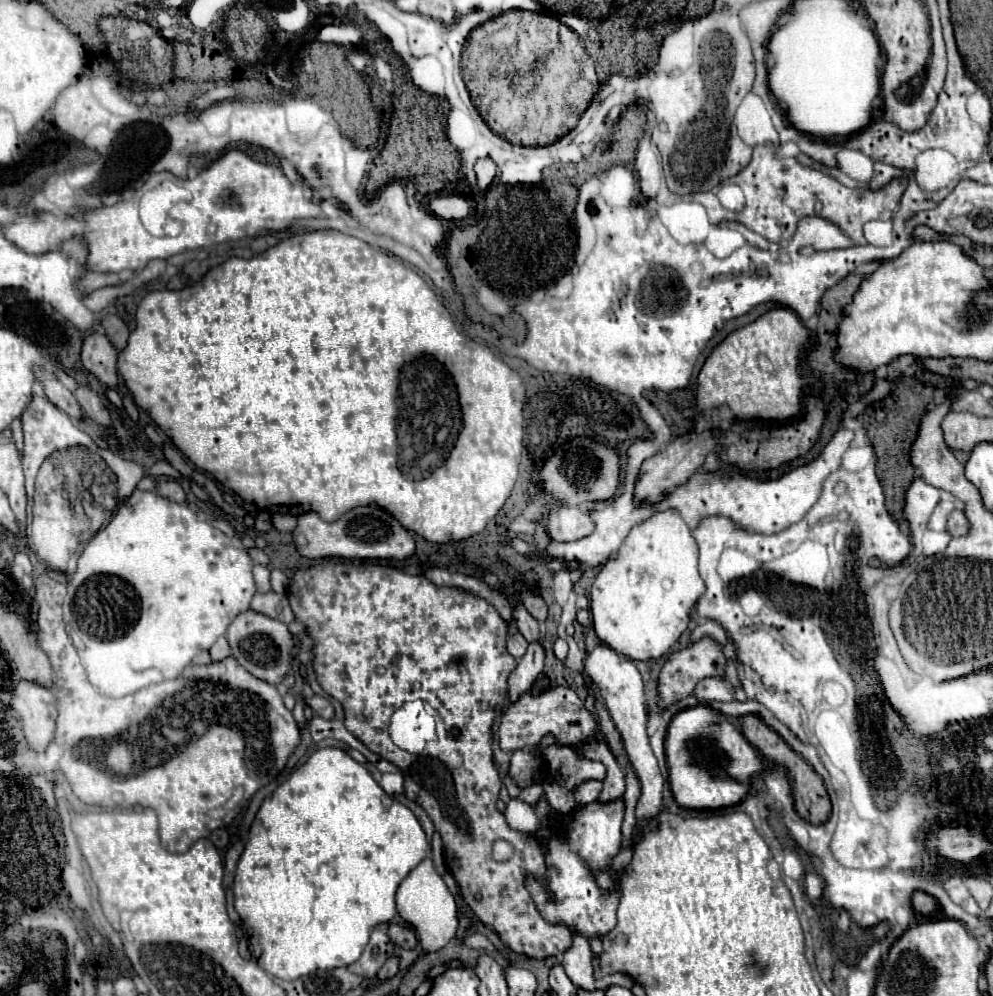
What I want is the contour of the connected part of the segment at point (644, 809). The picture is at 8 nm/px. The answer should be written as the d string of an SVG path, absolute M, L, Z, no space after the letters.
M607 645L595 647L591 653L587 653L583 663L585 663L585 673L597 685L599 695L603 697L603 701L605 701L621 737L623 737L625 753L627 753L627 757L629 757L629 761L635 769L635 773L639 775L641 799L637 803L637 819L639 819L639 823L643 819L653 819L663 807L663 793L661 793L663 791L663 777L659 773L657 759L651 751L649 737L645 733L647 709L645 709L645 691L643 691L643 681L641 681L639 669L635 667L635 663L631 659L627 659L625 655L609 649Z

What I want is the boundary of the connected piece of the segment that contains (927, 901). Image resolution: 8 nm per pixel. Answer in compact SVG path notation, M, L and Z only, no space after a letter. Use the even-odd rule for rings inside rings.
M915 891L915 893L913 893L913 909L915 909L919 915L931 915L931 913L935 913L935 911L939 909L939 905L937 905L937 901L935 901L931 895L927 895L925 891Z

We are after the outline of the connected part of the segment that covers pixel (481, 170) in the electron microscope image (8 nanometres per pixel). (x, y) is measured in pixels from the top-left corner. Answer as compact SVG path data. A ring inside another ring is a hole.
M485 157L485 159L479 159L477 163L475 163L475 173L477 173L477 181L479 181L479 187L481 189L487 189L489 187L489 183L493 181L493 177L495 177L495 163L489 159L489 157Z

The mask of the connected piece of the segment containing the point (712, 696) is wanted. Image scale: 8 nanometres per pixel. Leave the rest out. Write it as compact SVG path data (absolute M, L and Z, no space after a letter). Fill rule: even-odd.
M705 679L697 683L695 697L705 701L733 701L733 687L727 679Z

